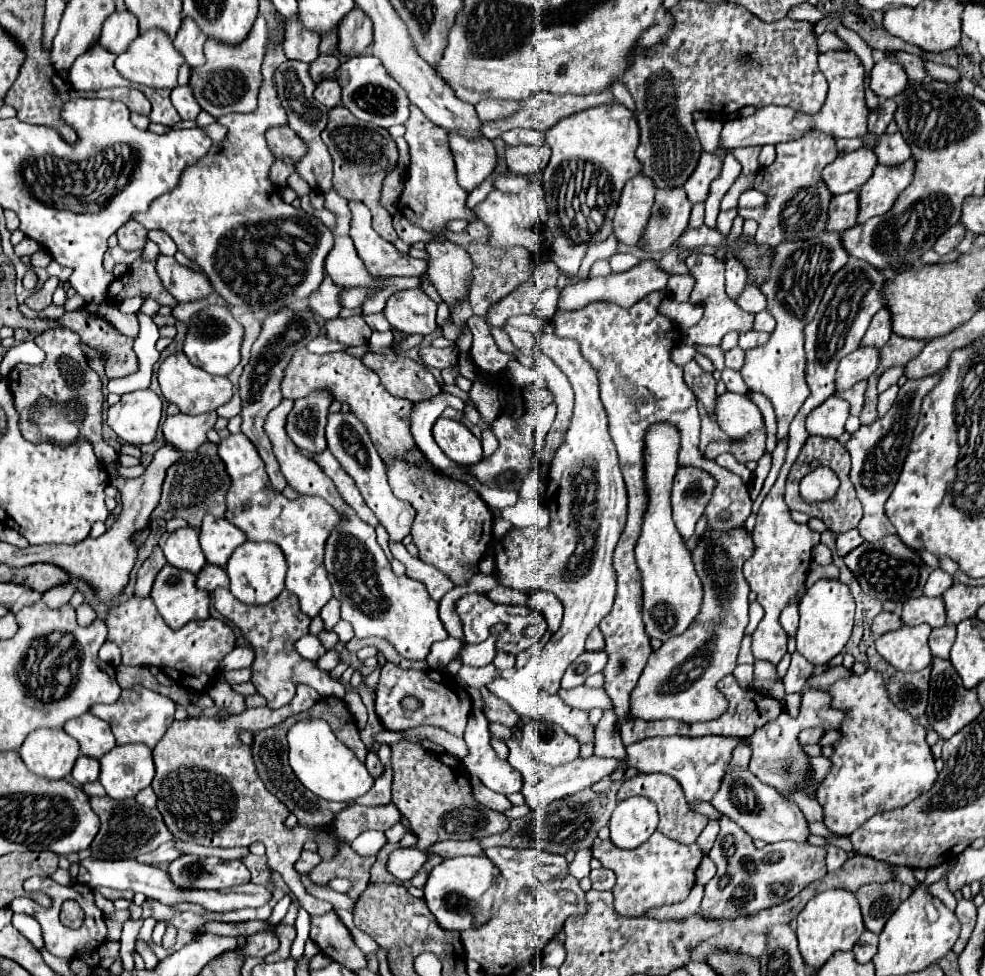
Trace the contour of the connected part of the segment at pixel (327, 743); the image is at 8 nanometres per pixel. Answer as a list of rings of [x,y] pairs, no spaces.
[[[305,719],[293,725],[287,735],[289,741],[289,765],[297,779],[317,797],[327,801],[353,803],[373,787],[373,777],[365,769],[351,749],[337,741],[331,727],[323,719]]]

